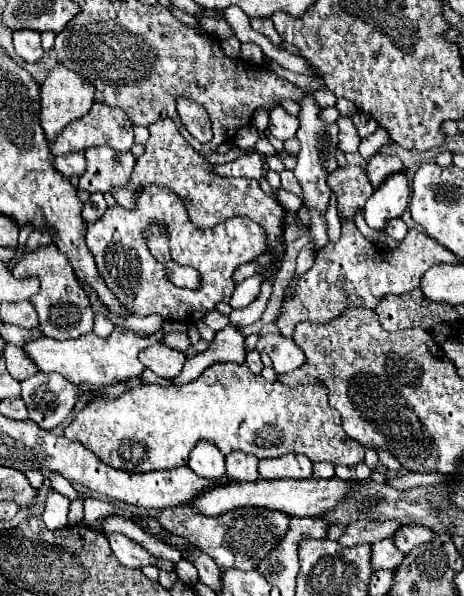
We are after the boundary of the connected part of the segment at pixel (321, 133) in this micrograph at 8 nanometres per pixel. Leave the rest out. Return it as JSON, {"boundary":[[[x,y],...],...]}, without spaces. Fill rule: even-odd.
{"boundary":[[[305,95],[305,99],[299,103],[301,105],[301,113],[299,113],[299,131],[297,131],[297,139],[301,141],[301,151],[297,155],[297,165],[295,165],[295,177],[299,179],[303,193],[305,193],[305,201],[311,213],[311,222],[308,226],[312,241],[316,249],[323,249],[328,243],[326,232],[326,223],[321,219],[321,213],[326,211],[329,205],[331,189],[327,187],[325,179],[329,172],[338,167],[337,159],[335,159],[335,151],[337,151],[337,125],[325,125],[317,119],[319,113],[319,105]]]}

